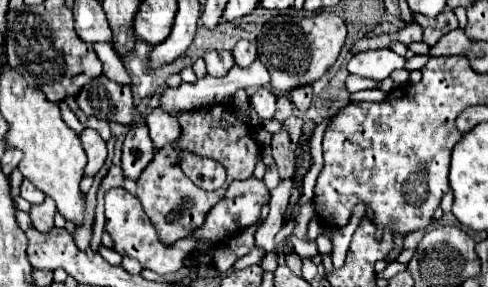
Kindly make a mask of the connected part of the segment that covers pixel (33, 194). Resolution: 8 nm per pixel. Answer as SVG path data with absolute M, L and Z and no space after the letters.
M24 178L24 182L22 182L20 196L22 196L24 200L28 200L30 204L40 204L40 202L46 198L46 194L40 192L40 190L38 190L30 180L26 180L26 178Z

